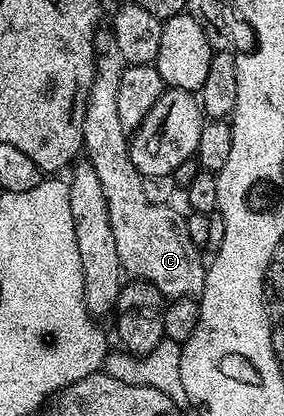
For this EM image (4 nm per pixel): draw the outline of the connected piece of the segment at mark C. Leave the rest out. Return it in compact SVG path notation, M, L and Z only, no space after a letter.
M99 29L94 32L94 80L88 93L88 105L84 113L84 137L82 146L85 158L96 169L100 177L100 189L104 189L104 201L108 205L108 221L112 221L112 237L116 237L116 253L120 253L120 265L127 276L143 283L151 283L167 300L192 299L201 296L206 284L207 264L202 263L203 252L188 237L186 215L178 212L174 205L149 203L144 197L144 176L132 165L130 140L124 125L120 125L120 116L116 114L116 89L120 89L120 77L127 67L116 45L113 30Z

